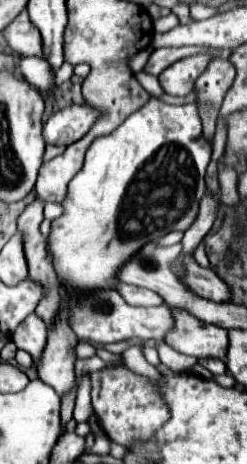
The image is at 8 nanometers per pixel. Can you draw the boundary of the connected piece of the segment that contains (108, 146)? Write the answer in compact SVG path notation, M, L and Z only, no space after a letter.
M151 96L147 104L143 104L137 112L133 112L129 118L125 118L125 122L121 126L117 126L111 134L99 136L91 142L83 168L73 178L73 182L69 182L69 198L63 202L65 212L61 218L53 220L51 234L49 234L49 250L53 250L53 262L57 262L57 274L61 278L65 278L65 282L69 282L69 286L111 286L111 288L115 288L117 282L113 282L113 270L117 270L117 266L121 266L121 262L125 258L129 258L129 254L133 254L133 250L137 250L137 246L143 246L145 242L149 242L153 238L161 238L173 230L183 232L185 226L189 226L189 222L193 222L199 200L205 194L205 170L207 170L209 160L211 160L211 144L203 138L199 104L173 106L173 104L165 104L163 100Z

